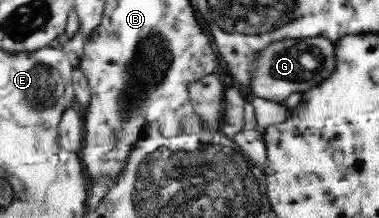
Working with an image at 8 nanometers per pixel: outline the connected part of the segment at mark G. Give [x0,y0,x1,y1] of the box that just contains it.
[252,38,336,102]

